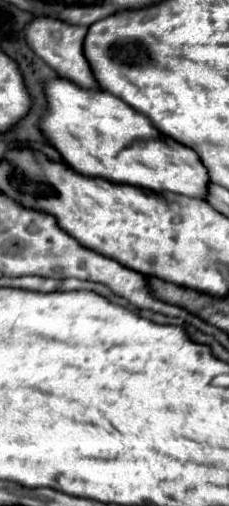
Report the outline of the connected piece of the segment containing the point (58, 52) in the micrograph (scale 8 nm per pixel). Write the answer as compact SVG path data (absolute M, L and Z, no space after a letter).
M33 17L25 29L25 41L29 45L29 49L41 57L49 67L53 67L57 73L61 73L61 77L73 77L73 81L77 81L77 85L93 85L97 87L89 63L83 57L83 37L87 33L87 27L83 25L71 25L65 23L61 19L53 19L53 17Z

